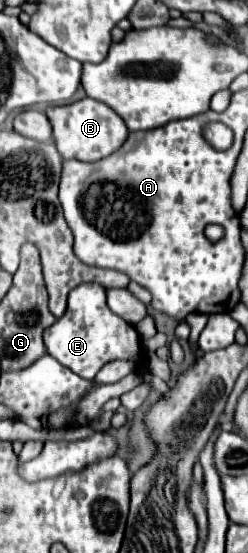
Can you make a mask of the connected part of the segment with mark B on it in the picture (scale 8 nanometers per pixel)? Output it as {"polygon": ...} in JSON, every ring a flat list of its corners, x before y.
{"polygon":[[84,98,80,102,66,104,66,106,52,106,46,110,46,116,52,124,54,140,62,158,74,158,82,162,102,160,112,152,116,152,130,134,124,120,114,110,110,110,106,104,92,98]]}

